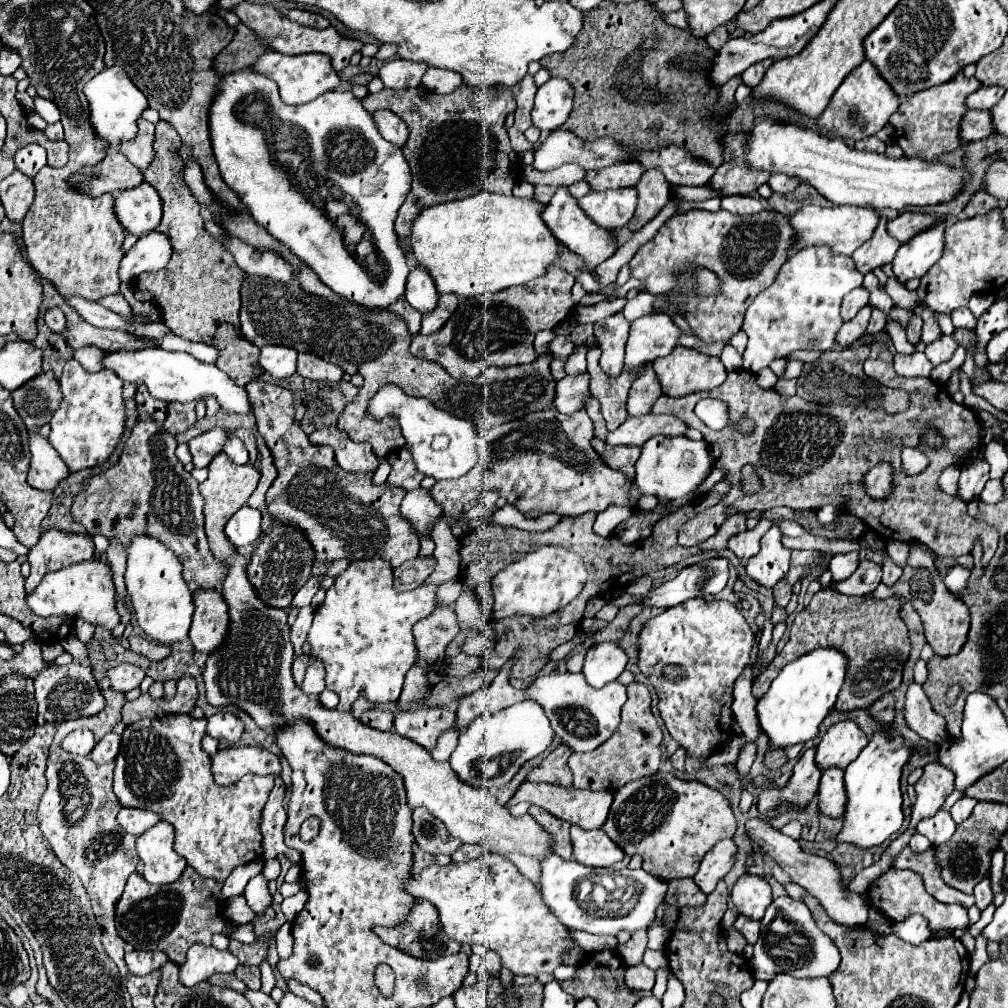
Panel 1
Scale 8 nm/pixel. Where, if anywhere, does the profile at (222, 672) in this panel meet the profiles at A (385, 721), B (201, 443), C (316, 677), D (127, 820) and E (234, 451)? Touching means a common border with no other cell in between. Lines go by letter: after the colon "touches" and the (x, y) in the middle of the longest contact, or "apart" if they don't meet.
A: touches (373, 727)
B: touches (214, 457)
C: touches (307, 693)
D: apart
E: touches (232, 460)

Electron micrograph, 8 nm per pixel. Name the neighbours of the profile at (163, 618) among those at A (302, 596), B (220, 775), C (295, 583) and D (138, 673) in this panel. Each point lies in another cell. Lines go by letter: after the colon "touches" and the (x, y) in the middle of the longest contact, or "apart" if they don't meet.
A: apart
B: apart
C: apart
D: apart

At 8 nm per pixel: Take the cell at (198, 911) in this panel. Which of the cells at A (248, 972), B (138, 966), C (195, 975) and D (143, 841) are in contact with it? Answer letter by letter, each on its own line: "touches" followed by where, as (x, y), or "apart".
A: apart
B: touches (154, 949)
C: touches (190, 947)
D: touches (163, 883)

